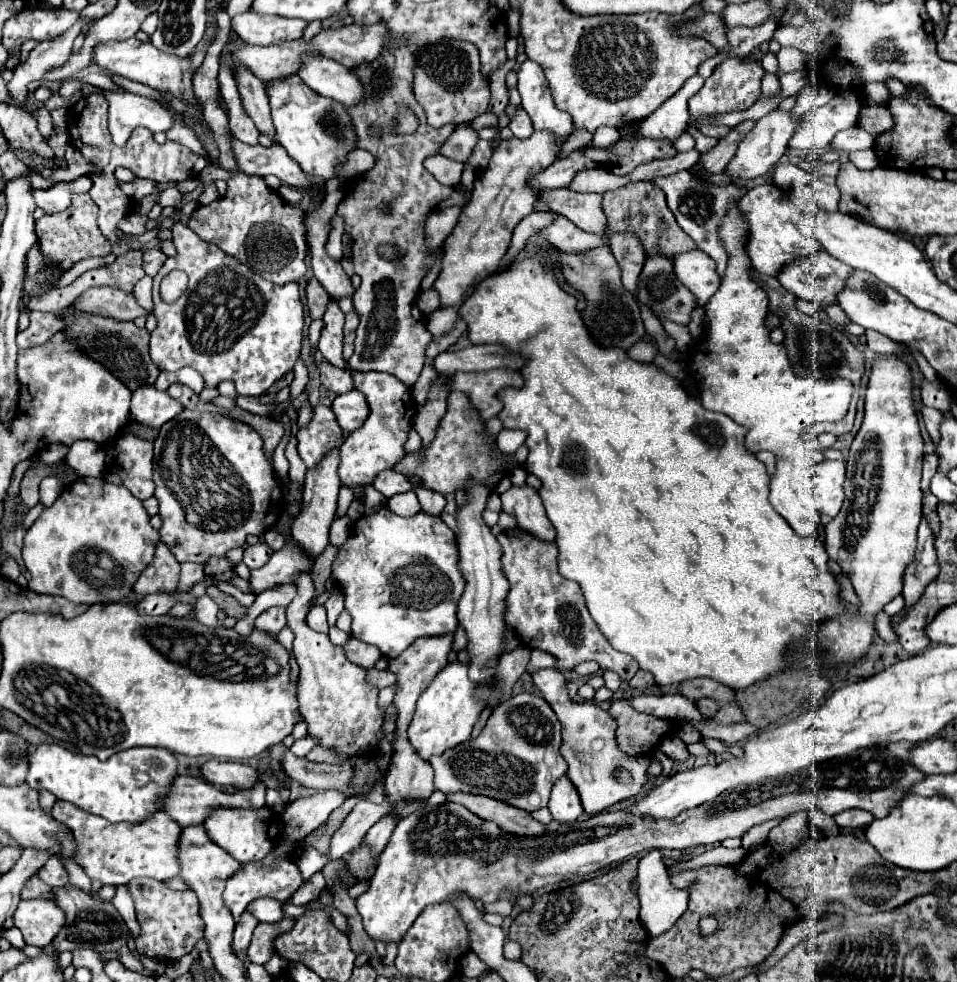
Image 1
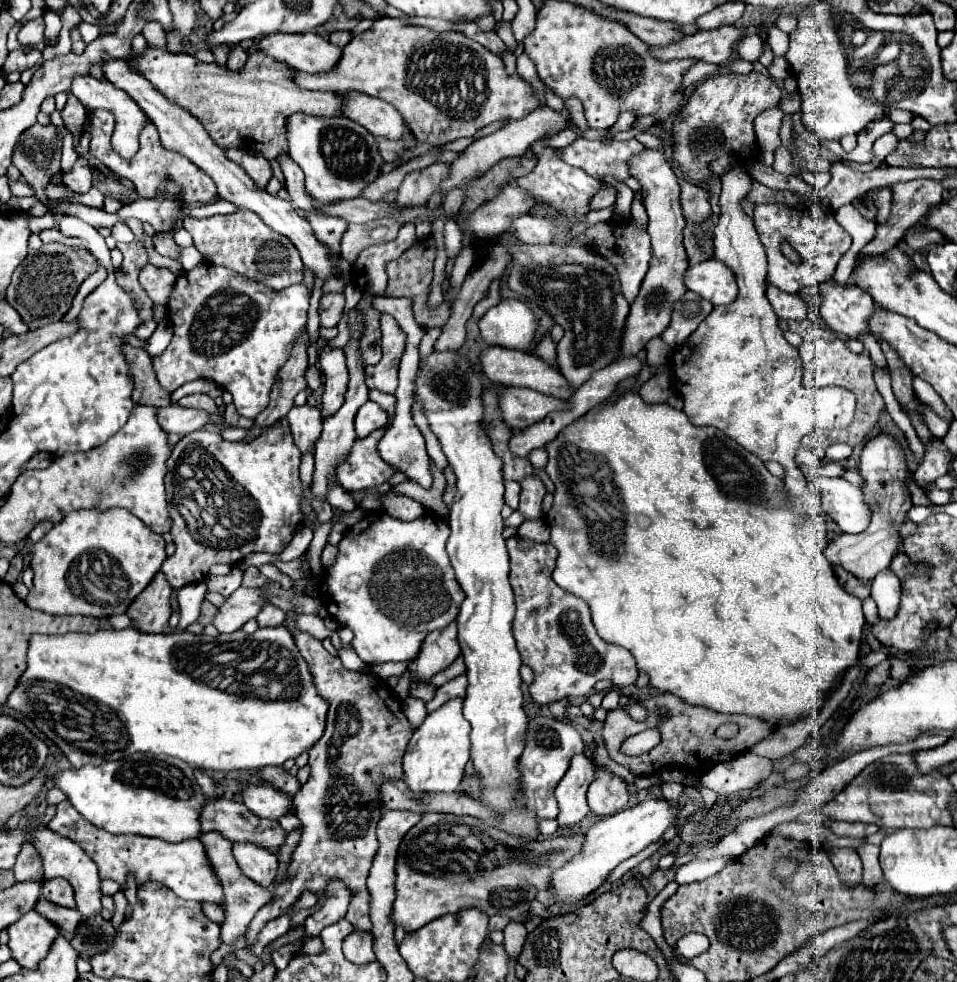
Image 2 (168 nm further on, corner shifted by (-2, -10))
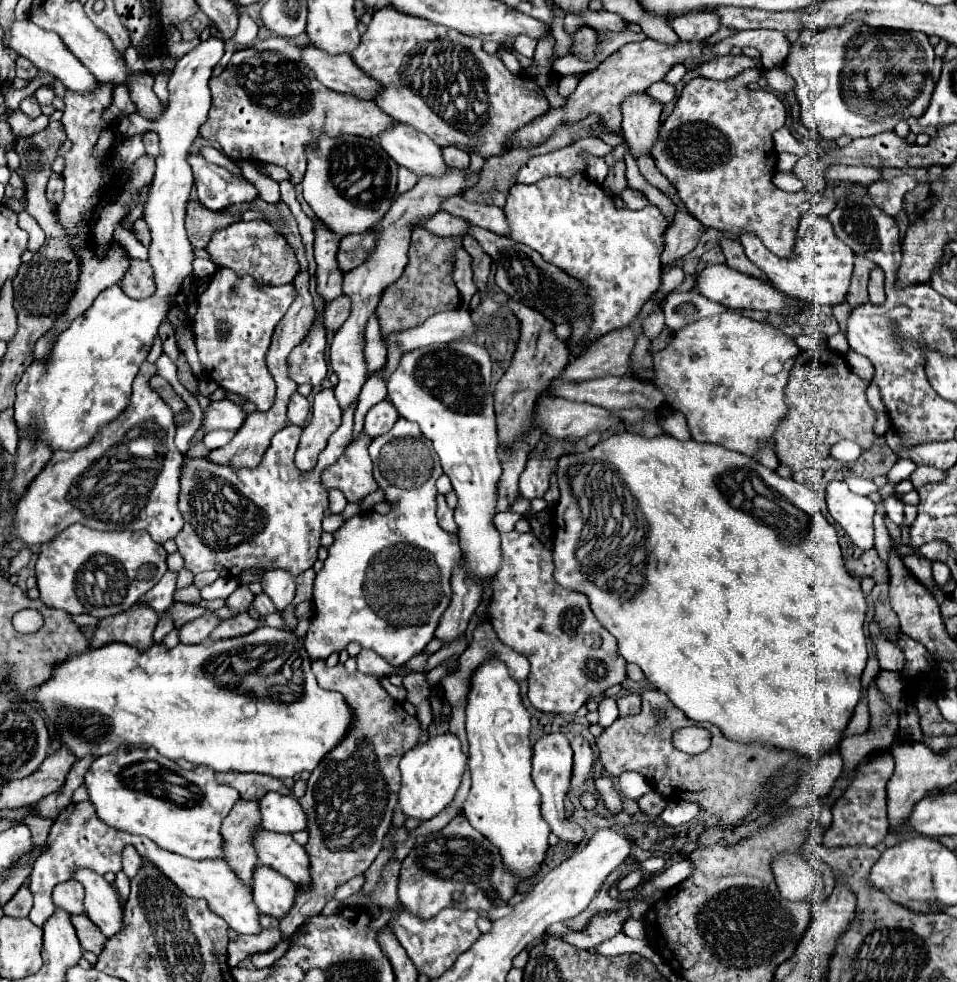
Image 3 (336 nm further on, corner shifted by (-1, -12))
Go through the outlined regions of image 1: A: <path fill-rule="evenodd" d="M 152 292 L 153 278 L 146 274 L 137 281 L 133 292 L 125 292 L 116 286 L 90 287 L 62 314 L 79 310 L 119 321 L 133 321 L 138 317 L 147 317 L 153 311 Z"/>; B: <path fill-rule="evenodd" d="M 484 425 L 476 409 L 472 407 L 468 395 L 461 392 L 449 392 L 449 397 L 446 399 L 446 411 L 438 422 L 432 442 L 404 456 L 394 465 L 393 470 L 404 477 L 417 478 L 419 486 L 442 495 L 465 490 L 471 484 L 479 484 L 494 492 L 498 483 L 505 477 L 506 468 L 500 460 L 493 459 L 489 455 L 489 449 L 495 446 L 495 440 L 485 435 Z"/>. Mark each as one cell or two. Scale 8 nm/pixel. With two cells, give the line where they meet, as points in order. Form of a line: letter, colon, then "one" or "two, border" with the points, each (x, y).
A: two, border (133, 291), (135, 299), (150, 312)
B: one

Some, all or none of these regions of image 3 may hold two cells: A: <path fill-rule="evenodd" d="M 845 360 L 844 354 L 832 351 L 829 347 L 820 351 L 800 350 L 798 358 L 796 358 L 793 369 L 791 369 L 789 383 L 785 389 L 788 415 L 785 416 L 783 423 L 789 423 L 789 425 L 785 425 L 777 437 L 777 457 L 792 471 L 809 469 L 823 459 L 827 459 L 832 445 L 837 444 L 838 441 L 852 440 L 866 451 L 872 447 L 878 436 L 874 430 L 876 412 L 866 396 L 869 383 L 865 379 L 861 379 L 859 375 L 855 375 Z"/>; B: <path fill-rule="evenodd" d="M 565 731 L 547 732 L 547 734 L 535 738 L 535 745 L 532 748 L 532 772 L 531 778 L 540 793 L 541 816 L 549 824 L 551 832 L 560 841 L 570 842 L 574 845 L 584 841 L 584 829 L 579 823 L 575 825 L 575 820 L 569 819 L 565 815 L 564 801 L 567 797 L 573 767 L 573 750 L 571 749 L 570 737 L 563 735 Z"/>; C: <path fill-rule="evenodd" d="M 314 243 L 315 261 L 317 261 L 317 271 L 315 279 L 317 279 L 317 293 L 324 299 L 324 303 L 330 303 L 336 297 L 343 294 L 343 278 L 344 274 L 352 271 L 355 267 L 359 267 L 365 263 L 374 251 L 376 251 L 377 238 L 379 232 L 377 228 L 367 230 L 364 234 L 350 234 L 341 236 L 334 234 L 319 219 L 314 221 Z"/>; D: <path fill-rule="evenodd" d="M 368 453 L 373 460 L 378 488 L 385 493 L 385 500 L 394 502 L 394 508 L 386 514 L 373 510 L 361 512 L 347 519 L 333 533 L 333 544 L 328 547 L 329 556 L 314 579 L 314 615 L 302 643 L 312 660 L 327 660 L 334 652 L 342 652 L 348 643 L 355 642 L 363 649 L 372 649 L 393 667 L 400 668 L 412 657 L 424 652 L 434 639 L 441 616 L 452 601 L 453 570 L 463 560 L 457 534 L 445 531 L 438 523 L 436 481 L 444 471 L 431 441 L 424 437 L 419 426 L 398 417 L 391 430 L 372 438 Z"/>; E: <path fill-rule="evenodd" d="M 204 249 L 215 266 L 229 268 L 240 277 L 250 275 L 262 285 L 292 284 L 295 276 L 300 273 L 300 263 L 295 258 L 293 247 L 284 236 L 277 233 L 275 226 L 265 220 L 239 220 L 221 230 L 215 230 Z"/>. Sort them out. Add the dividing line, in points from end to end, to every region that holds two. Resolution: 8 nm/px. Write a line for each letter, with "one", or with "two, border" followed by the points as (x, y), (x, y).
A: one
B: one
C: two, border (342, 236), (337, 247), (336, 263), (338, 268), (344, 273)
D: one
E: one

